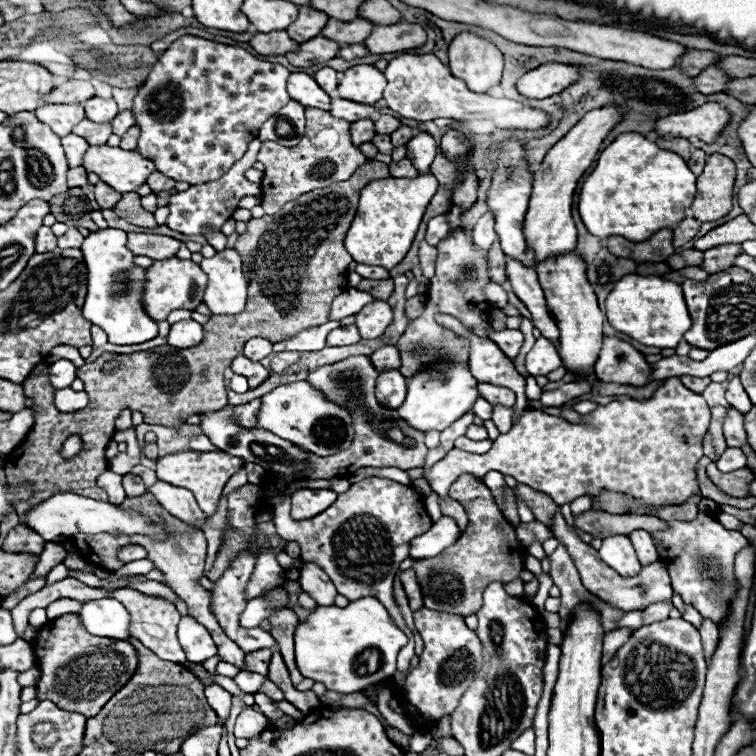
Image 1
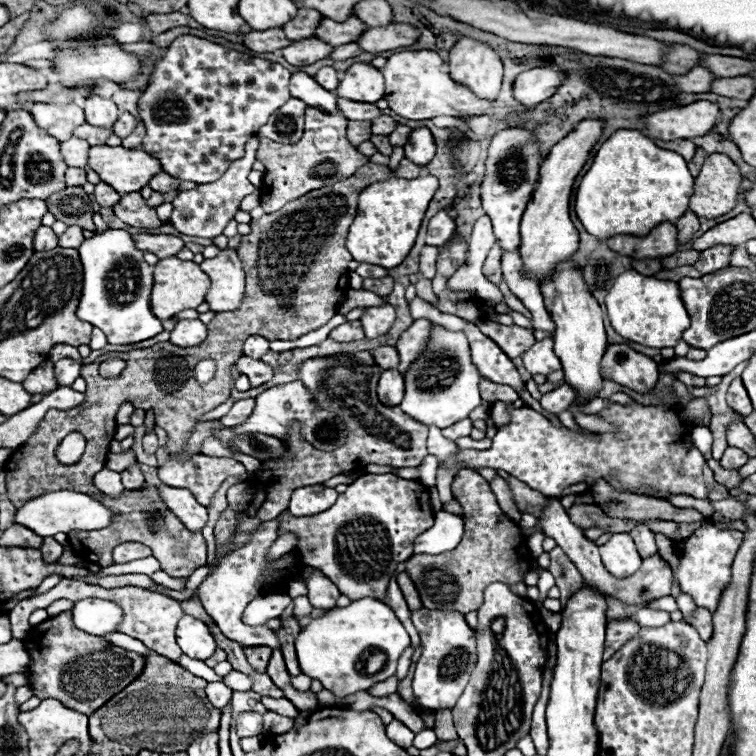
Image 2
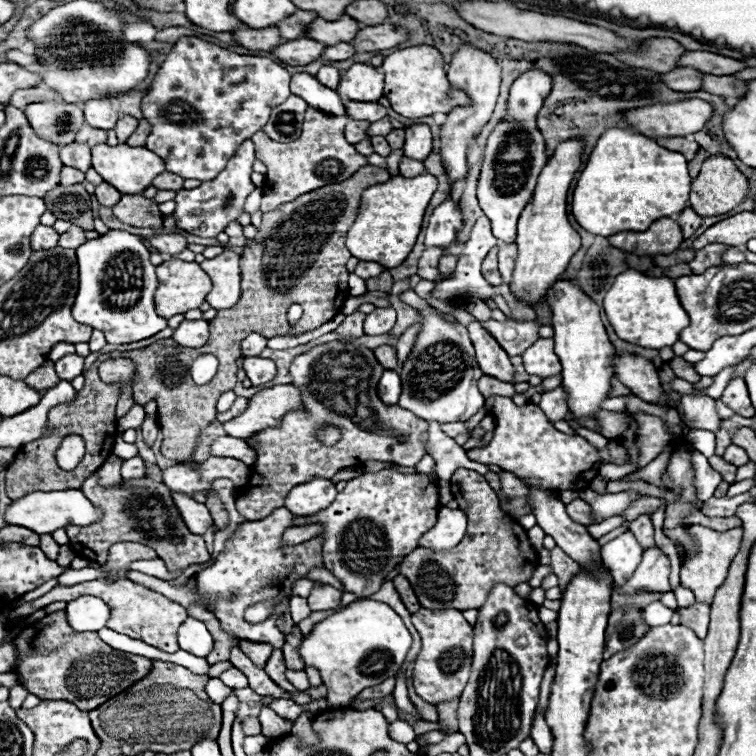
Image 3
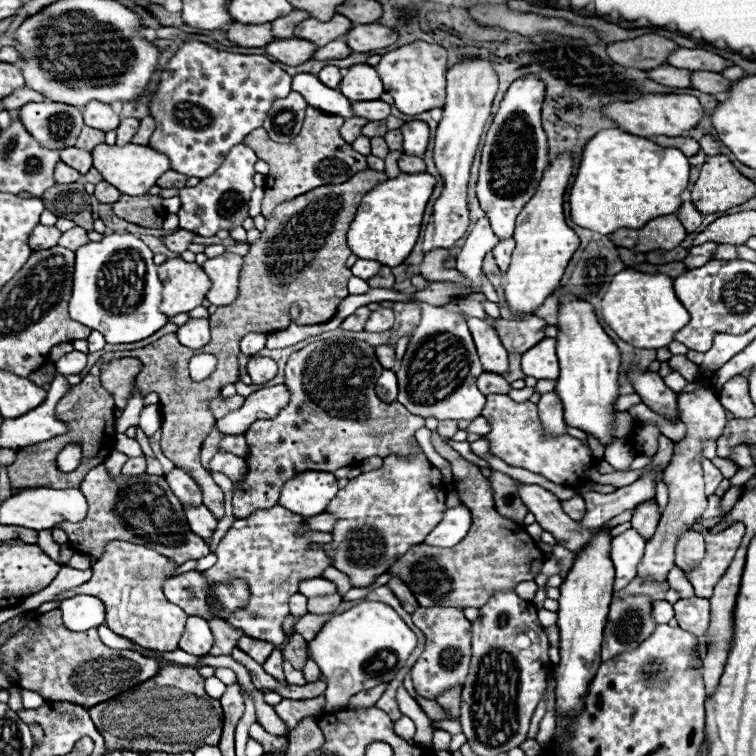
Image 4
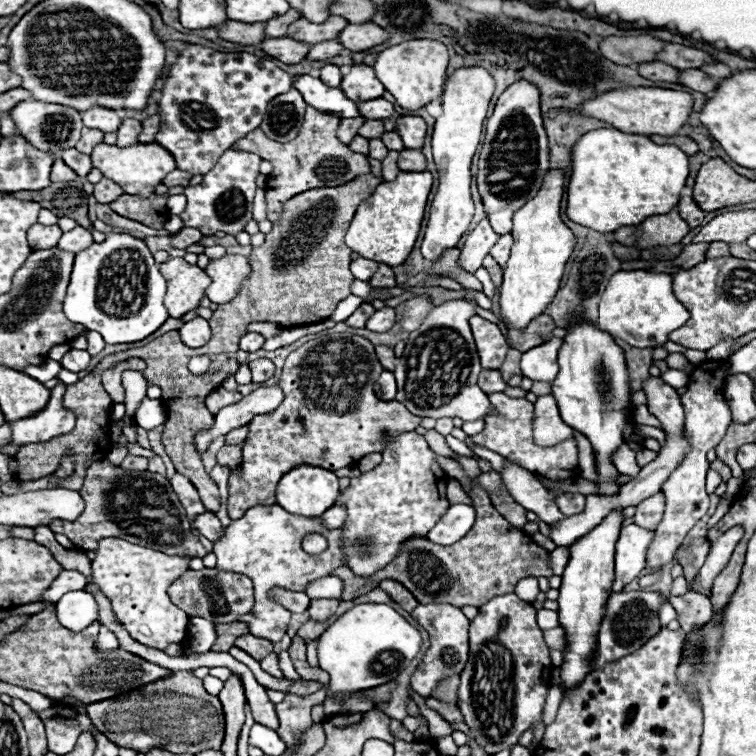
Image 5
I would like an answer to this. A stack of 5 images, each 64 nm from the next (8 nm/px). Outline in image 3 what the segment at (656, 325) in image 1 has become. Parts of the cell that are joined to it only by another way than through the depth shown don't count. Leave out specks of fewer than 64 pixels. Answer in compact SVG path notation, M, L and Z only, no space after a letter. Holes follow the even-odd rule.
M626 270L616 276L612 288L604 298L604 312L622 340L654 350L678 342L680 332L690 324L690 318L678 300L674 280L650 278L638 270Z

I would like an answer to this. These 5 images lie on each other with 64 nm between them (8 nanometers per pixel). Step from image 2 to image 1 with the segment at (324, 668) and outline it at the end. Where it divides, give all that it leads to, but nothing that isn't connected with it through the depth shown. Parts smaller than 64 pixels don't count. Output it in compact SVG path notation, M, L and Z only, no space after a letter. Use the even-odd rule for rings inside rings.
M364 596L360 600L354 600L344 608L316 606L316 610L310 612L306 622L300 622L296 626L296 632L294 632L296 666L298 666L298 670L304 678L312 678L316 682L322 682L322 684L326 684L328 690L334 690L334 692L340 692L340 694L352 694L352 692L362 690L364 686L370 686L370 684L380 682L384 678L390 678L392 670L396 670L396 656L406 642L408 642L408 638L390 620L382 602L372 598L372 596Z

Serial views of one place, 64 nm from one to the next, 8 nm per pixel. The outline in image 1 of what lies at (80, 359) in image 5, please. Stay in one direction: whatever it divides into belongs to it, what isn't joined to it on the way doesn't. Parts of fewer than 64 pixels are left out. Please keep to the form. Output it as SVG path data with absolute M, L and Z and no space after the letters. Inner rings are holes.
M58 360L48 368L48 382L54 390L68 388L76 378L76 366L70 360Z

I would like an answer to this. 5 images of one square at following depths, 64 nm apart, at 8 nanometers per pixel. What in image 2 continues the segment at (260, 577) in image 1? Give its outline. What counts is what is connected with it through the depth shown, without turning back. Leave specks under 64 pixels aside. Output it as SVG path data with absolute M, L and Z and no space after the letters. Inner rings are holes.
M292 534L280 536L276 544L272 544L272 550L268 550L268 560L276 560L276 556L284 556L284 552L290 552L294 546L296 546L296 536Z

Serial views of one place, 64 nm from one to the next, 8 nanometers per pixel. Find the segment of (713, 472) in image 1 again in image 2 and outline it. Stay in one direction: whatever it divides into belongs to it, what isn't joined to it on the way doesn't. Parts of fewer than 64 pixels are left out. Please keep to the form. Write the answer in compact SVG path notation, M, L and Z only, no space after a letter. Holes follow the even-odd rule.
M709 459L707 460L707 465L712 472L714 472L714 480L716 480L718 484L726 486L728 490L738 488L738 486L744 482L744 478L738 474L737 470L726 470L720 466L719 461Z

